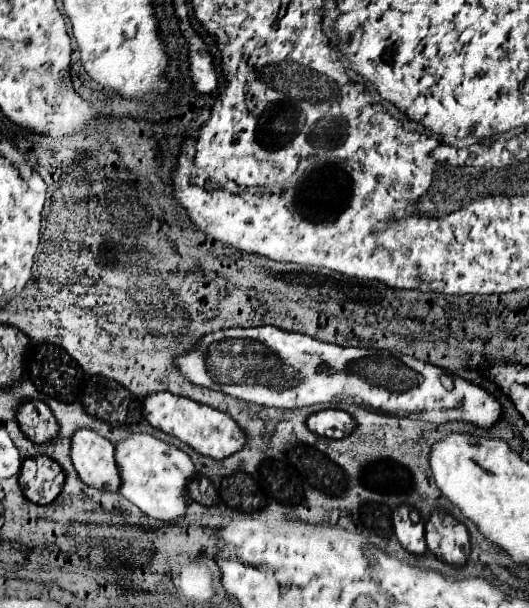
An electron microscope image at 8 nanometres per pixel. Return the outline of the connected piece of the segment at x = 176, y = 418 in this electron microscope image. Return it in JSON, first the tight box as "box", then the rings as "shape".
{"box":[144,393,246,461],"shape":[[[154,393],[144,399],[144,415],[148,423],[168,435],[174,435],[182,443],[190,445],[196,453],[212,457],[216,461],[222,461],[224,457],[230,457],[232,453],[238,453],[246,443],[246,433],[240,429],[232,417],[228,417],[222,411],[216,411],[208,405],[196,403],[188,397],[180,397],[174,393]]]}

